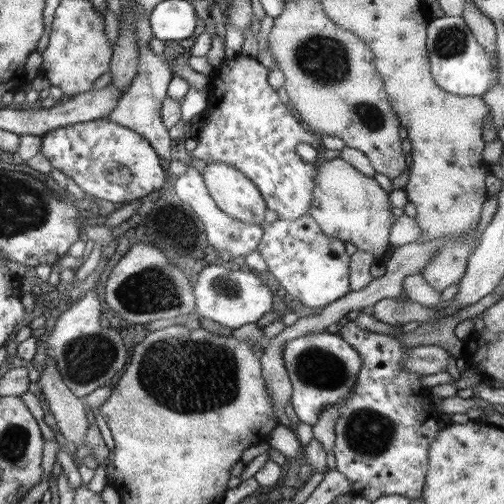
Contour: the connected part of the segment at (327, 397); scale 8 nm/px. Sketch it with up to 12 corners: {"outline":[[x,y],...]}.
{"outline":[[339,334],[287,340],[290,402],[311,427],[355,386],[359,353]]}

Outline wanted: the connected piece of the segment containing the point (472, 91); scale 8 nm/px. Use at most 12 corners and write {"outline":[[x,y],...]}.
{"outline":[[459,16],[431,19],[435,85],[480,97],[498,70]]}

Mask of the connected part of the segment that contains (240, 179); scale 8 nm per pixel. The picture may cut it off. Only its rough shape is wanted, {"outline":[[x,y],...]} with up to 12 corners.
{"outline":[[221,161],[200,172],[215,206],[243,223],[264,224],[251,180]]}

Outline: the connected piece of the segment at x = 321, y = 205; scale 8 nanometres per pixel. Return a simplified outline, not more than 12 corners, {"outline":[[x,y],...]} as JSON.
{"outline":[[344,160],[319,166],[308,215],[382,262],[390,203]]}

